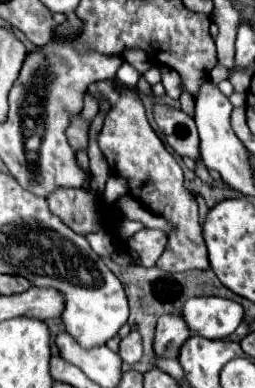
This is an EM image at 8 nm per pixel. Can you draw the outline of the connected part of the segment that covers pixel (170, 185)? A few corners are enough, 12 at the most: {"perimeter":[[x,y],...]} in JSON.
{"perimeter":[[111,80],[97,144],[111,172],[167,218],[171,272],[209,268],[195,196],[149,126],[145,108]]}

